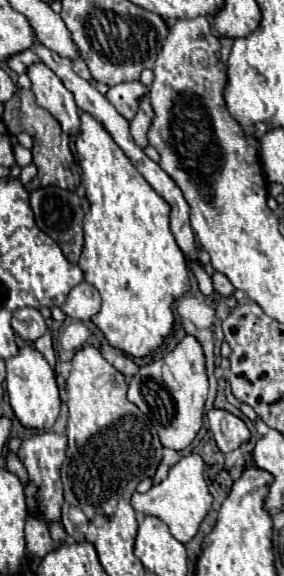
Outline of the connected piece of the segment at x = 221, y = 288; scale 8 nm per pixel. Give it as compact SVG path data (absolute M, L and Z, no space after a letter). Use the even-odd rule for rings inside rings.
M214 273L212 281L214 281L214 291L216 291L218 295L222 295L222 297L230 297L230 295L234 293L234 285L228 281L226 275L222 275L222 273Z

